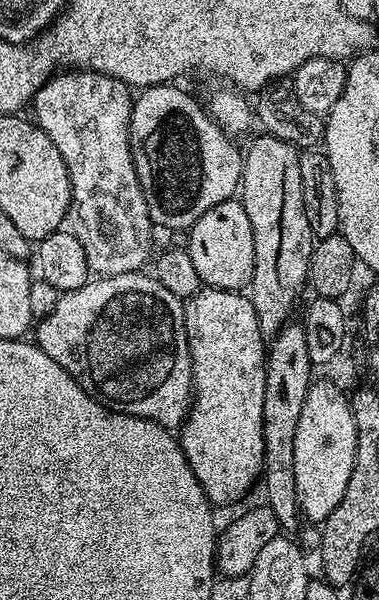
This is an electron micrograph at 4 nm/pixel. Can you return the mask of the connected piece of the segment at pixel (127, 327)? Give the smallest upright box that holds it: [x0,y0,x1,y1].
[33,271,193,431]

